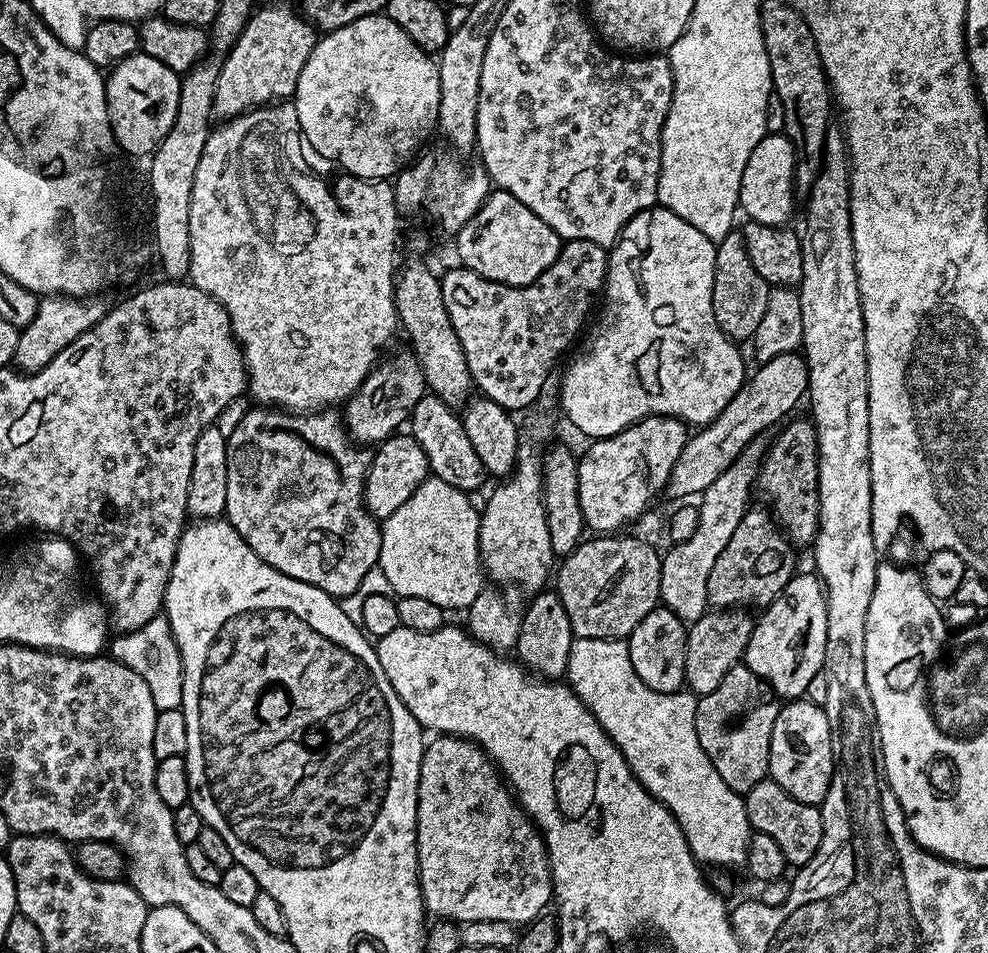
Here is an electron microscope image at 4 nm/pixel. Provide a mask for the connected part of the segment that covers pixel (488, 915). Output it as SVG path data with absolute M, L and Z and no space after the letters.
M440 734L427 741L418 782L416 857L424 906L436 918L461 925L493 920L527 926L554 900L548 848L539 828L516 803L499 768L480 749L480 745L460 736Z

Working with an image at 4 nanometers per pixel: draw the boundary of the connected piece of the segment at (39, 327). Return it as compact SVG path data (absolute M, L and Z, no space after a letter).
M50 296L41 299L38 314L34 314L34 322L30 326L20 329L18 350L14 350L12 364L25 374L40 372L55 358L74 342L86 330L90 330L107 314L109 305L103 304L100 298L65 298L63 296Z

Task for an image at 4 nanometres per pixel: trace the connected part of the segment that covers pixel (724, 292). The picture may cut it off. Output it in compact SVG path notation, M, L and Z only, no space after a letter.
M733 230L716 244L714 258L714 286L712 287L712 305L714 318L718 326L732 341L751 341L755 337L758 325L762 323L762 314L766 314L766 302L770 285L754 270L754 262L746 254L746 242L739 231Z

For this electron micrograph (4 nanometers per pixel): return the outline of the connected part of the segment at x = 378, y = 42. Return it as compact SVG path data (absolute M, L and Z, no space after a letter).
M386 14L358 18L358 22L350 22L350 26L325 32L317 39L310 58L306 58L306 66L302 66L294 103L298 110L300 129L304 131L304 139L311 151L313 148L322 159L333 160L340 170L347 175L357 176L359 180L388 180L395 177L425 147L424 139L432 131L434 133L437 131L440 118L440 70L437 61L429 53L422 51L414 42L414 38L410 38L410 34L406 34L406 30L402 30L402 26L398 26L398 22L394 22Z

